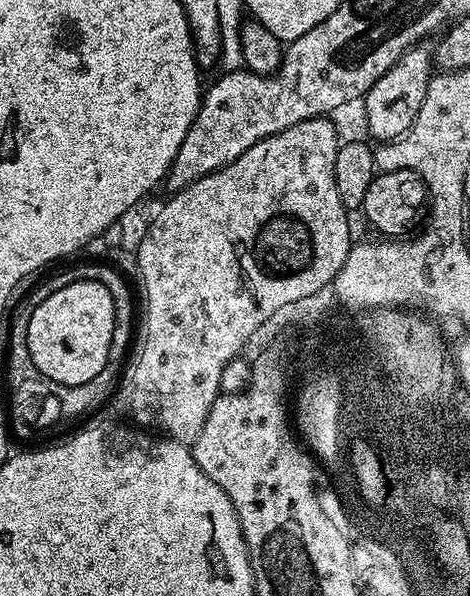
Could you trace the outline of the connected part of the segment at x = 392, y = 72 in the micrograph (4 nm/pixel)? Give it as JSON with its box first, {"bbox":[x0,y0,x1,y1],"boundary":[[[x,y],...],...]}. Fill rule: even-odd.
{"bbox":[364,45,434,142],"boundary":[[[427,45],[413,46],[371,86],[364,97],[369,137],[376,142],[392,142],[404,137],[422,108],[434,74],[434,56]]]}

